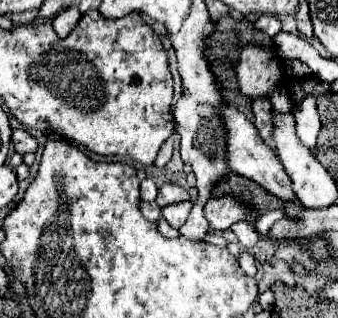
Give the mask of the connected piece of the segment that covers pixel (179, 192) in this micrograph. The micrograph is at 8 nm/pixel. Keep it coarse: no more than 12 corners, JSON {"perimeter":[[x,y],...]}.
{"perimeter":[[166,183],[156,197],[158,207],[190,199],[176,183]]}

